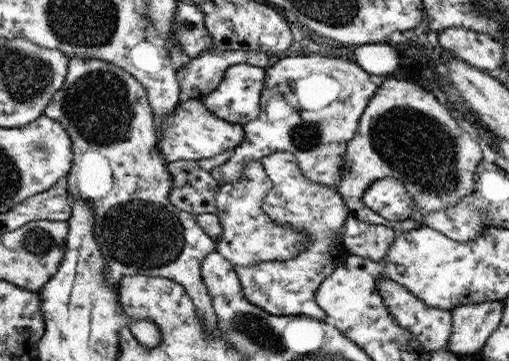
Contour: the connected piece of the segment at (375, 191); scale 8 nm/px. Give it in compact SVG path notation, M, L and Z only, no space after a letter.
M385 177L372 182L364 192L363 201L387 220L403 221L414 214L414 200L396 178Z

